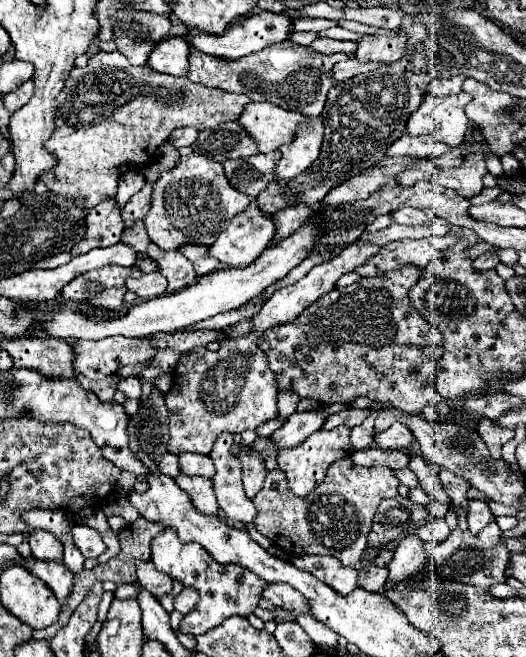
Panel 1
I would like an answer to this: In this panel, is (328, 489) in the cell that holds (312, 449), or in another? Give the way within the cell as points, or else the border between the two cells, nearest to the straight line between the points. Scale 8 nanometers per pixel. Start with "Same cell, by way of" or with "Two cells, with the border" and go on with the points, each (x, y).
Two cells, with the border (278, 467), (286, 474), (292, 493), (304, 498), (324, 480), (332, 463), (350, 456)

